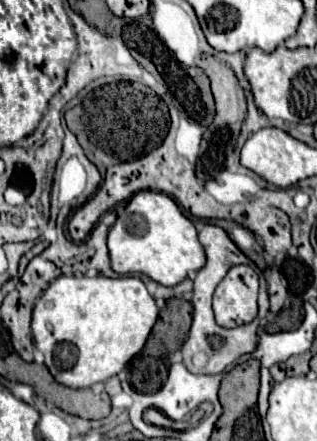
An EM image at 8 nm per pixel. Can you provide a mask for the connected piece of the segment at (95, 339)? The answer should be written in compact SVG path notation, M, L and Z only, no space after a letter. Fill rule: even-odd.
M61 275L51 283L51 287L43 295L45 301L37 301L33 311L33 341L35 347L43 353L45 365L55 377L55 381L73 387L73 389L87 389L95 383L107 381L109 377L117 375L145 345L151 327L159 315L159 307L155 299L149 295L145 283L139 277L75 277L75 275Z

